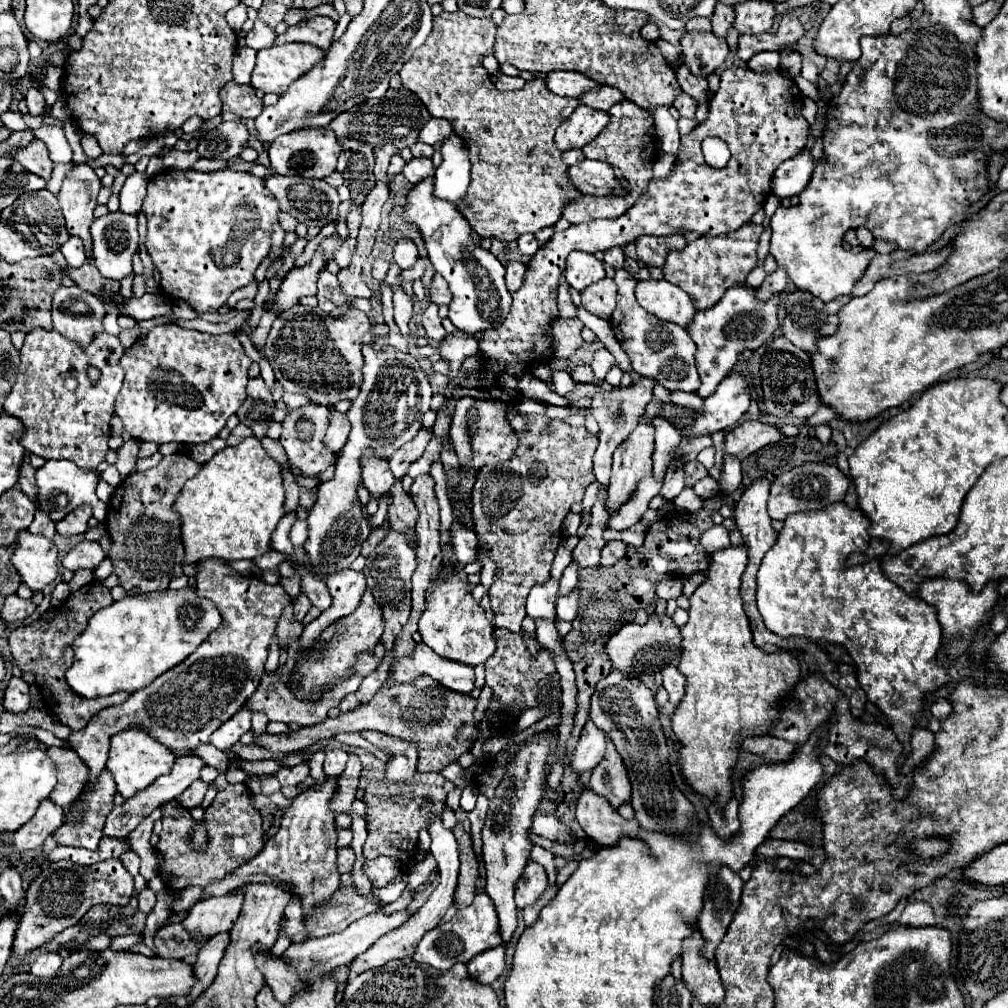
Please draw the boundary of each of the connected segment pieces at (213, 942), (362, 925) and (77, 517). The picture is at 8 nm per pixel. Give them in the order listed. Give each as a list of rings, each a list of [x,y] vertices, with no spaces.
[[[228,932],[226,934],[216,934],[208,940],[208,944],[198,952],[198,958],[194,962],[194,976],[196,976],[196,984],[192,986],[192,990],[188,992],[188,1004],[192,1004],[216,978],[216,970],[218,964],[224,956],[224,950],[228,946]]]
[[[376,912],[376,914],[360,918],[360,922],[354,922],[344,932],[322,936],[322,938],[310,938],[310,940],[306,940],[302,944],[290,944],[288,950],[282,954],[282,958],[286,960],[286,964],[290,964],[296,972],[299,972],[299,978],[303,982],[312,983],[316,976],[328,972],[328,970],[332,970],[336,966],[344,966],[344,964],[352,962],[358,954],[366,952],[382,934],[394,930],[396,926],[402,926],[408,918],[410,916],[406,912],[396,912],[392,916]]]
[[[88,504],[78,506],[72,514],[68,514],[68,518],[60,520],[56,524],[56,532],[62,536],[72,536],[72,534],[84,534],[88,528],[88,520],[92,516],[92,508]]]

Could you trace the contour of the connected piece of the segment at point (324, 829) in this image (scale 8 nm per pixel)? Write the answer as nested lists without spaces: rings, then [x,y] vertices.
[[[328,778],[324,784],[314,784],[308,790],[300,792],[284,814],[276,836],[272,836],[266,846],[262,848],[256,858],[228,874],[218,882],[204,886],[204,896],[224,896],[242,884],[248,882],[264,882],[286,886],[292,896],[300,898],[304,918],[308,918],[318,906],[328,904],[340,886],[340,874],[336,868],[336,828],[334,828],[334,814],[328,810],[328,802],[332,798],[332,790],[336,786],[336,778]]]

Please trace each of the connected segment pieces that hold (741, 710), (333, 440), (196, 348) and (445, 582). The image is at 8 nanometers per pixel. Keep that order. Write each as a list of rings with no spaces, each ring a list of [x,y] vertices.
[[[730,546],[726,550],[718,550],[710,558],[708,576],[704,584],[690,598],[690,618],[688,624],[680,630],[682,636],[682,656],[678,670],[686,678],[684,698],[678,702],[672,714],[672,730],[682,746],[680,750],[680,766],[686,782],[694,792],[714,802],[720,810],[732,796],[732,774],[738,762],[738,754],[742,750],[742,742],[746,738],[758,738],[770,734],[772,724],[776,722],[776,710],[780,698],[784,698],[800,680],[800,664],[790,654],[764,654],[752,642],[752,630],[748,624],[748,616],[742,608],[740,596],[740,576],[746,566],[746,550],[744,546]]]
[[[332,408],[330,426],[328,426],[328,432],[326,432],[324,440],[322,440],[324,446],[326,446],[334,456],[338,456],[340,450],[342,450],[342,446],[344,446],[344,442],[346,442],[346,438],[348,438],[348,434],[350,434],[350,426],[348,426],[346,414],[340,414],[340,412],[336,412],[336,410]]]
[[[164,324],[152,328],[144,338],[136,340],[120,360],[126,376],[124,386],[116,400],[116,414],[124,422],[124,430],[140,442],[182,442],[198,444],[210,442],[224,428],[226,420],[242,406],[246,398],[248,366],[252,360],[232,334],[204,334],[198,330],[186,330],[176,324]]]
[[[454,568],[450,572],[440,570],[434,588],[426,596],[426,610],[420,618],[420,634],[424,644],[446,660],[478,666],[496,652],[492,632],[494,628],[486,618],[484,608],[466,590],[466,574],[462,574],[460,568]]]

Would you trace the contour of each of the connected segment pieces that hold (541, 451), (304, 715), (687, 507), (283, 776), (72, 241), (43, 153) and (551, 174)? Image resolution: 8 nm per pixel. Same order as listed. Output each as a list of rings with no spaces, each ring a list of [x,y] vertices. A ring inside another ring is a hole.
[[[532,416],[532,424],[526,432],[518,434],[520,446],[512,462],[504,462],[498,466],[484,466],[476,476],[474,492],[472,492],[472,518],[474,532],[478,536],[478,544],[484,546],[490,558],[496,562],[494,582],[490,586],[490,606],[494,612],[496,628],[506,628],[512,632],[520,632],[520,624],[526,616],[524,602],[528,590],[536,582],[544,582],[548,578],[554,552],[560,544],[560,528],[564,516],[570,512],[574,502],[584,498],[586,486],[594,480],[592,472],[592,454],[596,450],[596,438],[586,432],[586,428],[574,428],[562,420],[552,420],[546,416]]]
[[[264,674],[264,678],[262,678],[258,690],[252,694],[252,698],[246,702],[246,706],[248,706],[248,710],[252,710],[252,712],[264,712],[270,720],[278,720],[278,722],[286,722],[286,724],[296,722],[296,724],[300,724],[300,726],[314,726],[314,724],[320,724],[320,722],[324,722],[324,720],[328,718],[326,712],[328,712],[330,708],[338,706],[345,696],[356,692],[363,679],[362,676],[356,674],[346,680],[340,681],[330,691],[326,692],[322,699],[316,702],[304,702],[298,700],[298,698],[284,686],[284,682],[286,682],[284,678],[278,678],[276,674],[274,674],[274,676],[266,676],[266,674]]]
[[[684,488],[676,498],[674,498],[674,508],[678,510],[678,512],[696,512],[700,506],[702,506],[702,498],[698,498],[696,494],[694,494],[694,490],[692,488]]]
[[[302,762],[302,764],[294,766],[294,768],[280,768],[280,770],[276,772],[276,778],[280,780],[282,786],[296,786],[296,784],[300,784],[308,774],[310,774],[310,764],[308,764],[308,762]]]
[[[70,236],[70,238],[68,238],[68,242],[66,242],[60,250],[62,250],[64,258],[68,260],[68,264],[70,264],[72,268],[78,268],[78,266],[82,266],[82,264],[86,262],[84,244],[82,244],[82,242],[80,242],[80,238],[76,238],[76,236]]]
[[[32,140],[28,144],[28,148],[24,150],[18,150],[16,156],[14,156],[16,162],[20,162],[28,172],[48,180],[52,176],[52,170],[54,170],[54,162],[50,160],[48,156],[48,148],[44,142],[40,140]]]
[[[462,10],[442,12],[434,16],[434,28],[428,40],[412,54],[412,58],[402,66],[402,86],[420,96],[422,104],[434,118],[452,120],[452,130],[464,138],[470,164],[472,180],[460,202],[460,212],[470,222],[480,238],[498,238],[504,242],[518,240],[524,232],[538,232],[544,226],[554,226],[562,214],[562,206],[580,192],[568,182],[566,164],[562,164],[562,152],[554,146],[556,128],[576,110],[578,98],[560,98],[544,90],[544,80],[535,78],[526,82],[522,90],[500,92],[496,90],[490,74],[482,68],[480,58],[492,54],[496,24],[492,18],[472,18]]]

